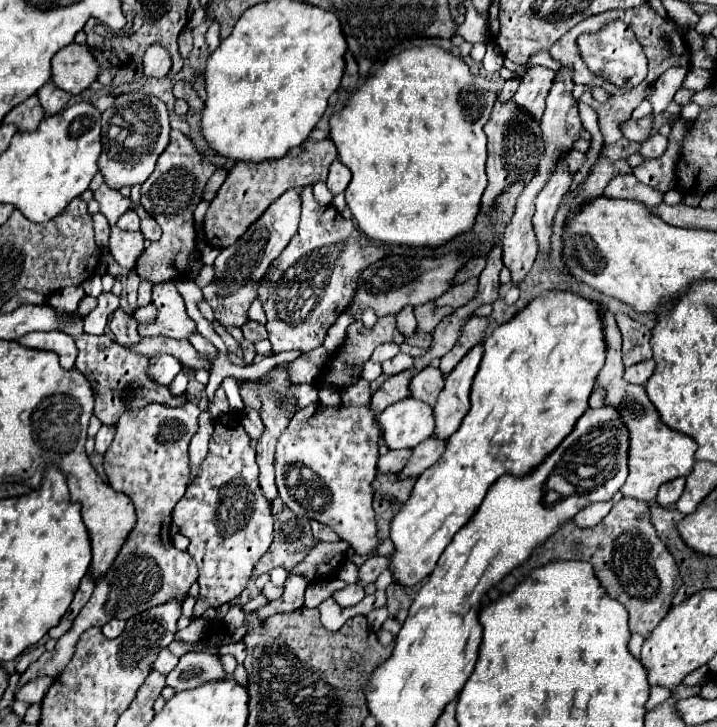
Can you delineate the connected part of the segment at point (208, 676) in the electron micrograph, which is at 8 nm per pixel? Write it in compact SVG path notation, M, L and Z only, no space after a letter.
M186 653L180 657L180 663L168 673L166 685L176 691L194 689L204 681L224 679L220 655L210 653Z

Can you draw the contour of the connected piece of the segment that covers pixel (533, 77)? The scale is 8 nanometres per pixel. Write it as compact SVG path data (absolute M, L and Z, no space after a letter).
M542 65L528 67L526 75L520 77L520 87L514 93L514 101L528 113L532 113L534 119L540 119L546 107L546 95L550 91L552 79L554 79L552 69Z

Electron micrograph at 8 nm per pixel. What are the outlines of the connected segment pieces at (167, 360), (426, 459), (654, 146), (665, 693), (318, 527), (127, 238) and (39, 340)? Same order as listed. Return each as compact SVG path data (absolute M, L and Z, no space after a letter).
M154 355L154 357L150 357L148 375L160 385L170 385L180 369L182 369L182 363L176 357L172 357L172 355Z
M434 435L430 439L424 439L418 447L414 447L410 463L406 463L400 477L410 477L410 475L424 473L442 455L444 447L446 447L446 439L434 439Z
M656 133L651 135L641 147L640 153L645 158L658 158L663 155L668 146L668 139L663 135Z
M652 685L650 687L650 699L648 699L648 703L646 703L646 709L650 711L650 709L654 709L656 705L660 705L664 699L668 699L670 697L670 691L666 689L666 687L660 687L660 685Z
M312 521L312 533L314 533L316 539L326 541L326 543L332 543L332 541L338 541L340 539L328 525L322 525L318 521Z
M116 225L112 227L110 253L114 255L118 265L132 269L142 251L144 251L144 237L140 231L122 231Z
M48 331L48 333L32 333L18 339L18 343L42 351L54 351L60 355L60 365L66 369L74 367L78 349L74 343L74 337L64 331Z

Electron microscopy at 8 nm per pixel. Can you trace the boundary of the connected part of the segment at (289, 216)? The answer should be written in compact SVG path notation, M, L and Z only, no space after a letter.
M292 187L284 191L278 201L274 201L258 221L254 221L248 231L230 247L222 249L216 257L216 277L214 281L202 289L204 299L214 309L214 315L220 325L238 325L242 327L248 321L248 307L256 299L256 287L264 277L266 269L272 261L282 253L288 241L294 237L300 221L300 191L302 187Z

